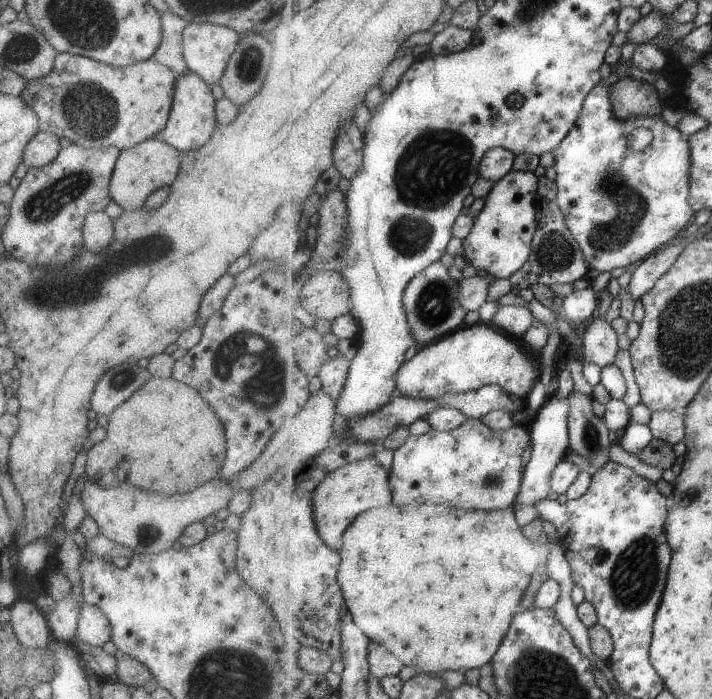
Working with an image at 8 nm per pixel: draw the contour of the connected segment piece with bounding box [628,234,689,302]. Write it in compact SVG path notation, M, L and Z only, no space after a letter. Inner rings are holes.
M682 235L683 239L678 240L677 244L654 253L651 257L643 261L632 273L631 282L628 286L628 293L631 294L635 302L639 301L649 290L652 290L682 256L688 248L687 236Z

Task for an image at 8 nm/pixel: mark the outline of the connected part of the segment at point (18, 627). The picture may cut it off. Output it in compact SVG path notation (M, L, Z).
M17 600L10 608L8 624L16 640L29 649L46 648L50 642L50 631L46 619L34 602Z

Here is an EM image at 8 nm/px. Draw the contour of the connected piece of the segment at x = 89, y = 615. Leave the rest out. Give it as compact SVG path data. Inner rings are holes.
M83 604L81 606L74 639L89 647L101 647L110 640L107 618L96 605Z

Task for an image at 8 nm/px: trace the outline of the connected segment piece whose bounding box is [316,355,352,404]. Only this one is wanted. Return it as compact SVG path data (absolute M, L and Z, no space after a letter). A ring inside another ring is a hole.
M344 355L330 359L318 375L317 384L323 386L323 389L335 401L341 397L345 384L348 382L352 360L347 359Z

